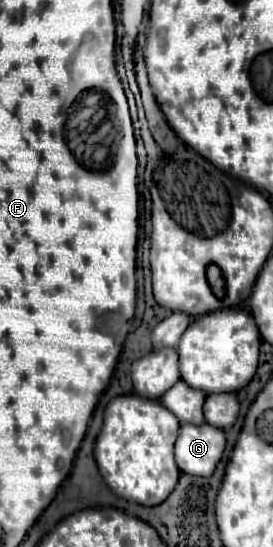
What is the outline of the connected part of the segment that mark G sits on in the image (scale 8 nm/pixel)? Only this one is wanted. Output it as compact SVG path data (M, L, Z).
M207 422L199 426L183 424L179 430L179 438L175 442L175 462L181 468L181 472L187 472L191 476L211 476L215 472L217 462L221 460L223 450L225 450L225 432L221 428L215 428Z

